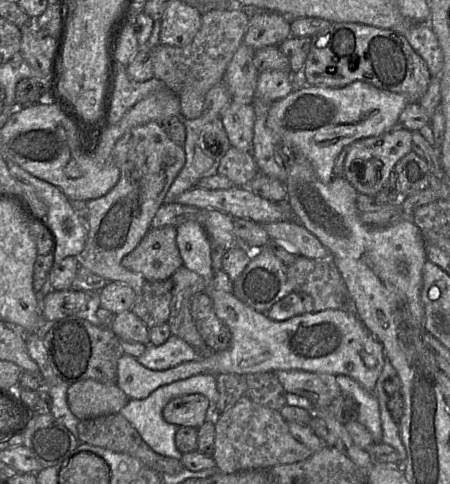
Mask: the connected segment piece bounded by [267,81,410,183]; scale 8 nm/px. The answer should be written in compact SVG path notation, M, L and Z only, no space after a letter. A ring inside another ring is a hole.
M362 81L342 88L307 85L272 103L267 125L283 144L311 163L321 182L329 183L341 151L359 139L379 136L400 126L400 114L409 102L403 94L381 90Z

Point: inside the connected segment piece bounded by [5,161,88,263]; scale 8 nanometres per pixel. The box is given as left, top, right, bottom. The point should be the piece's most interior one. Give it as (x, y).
(70, 230)

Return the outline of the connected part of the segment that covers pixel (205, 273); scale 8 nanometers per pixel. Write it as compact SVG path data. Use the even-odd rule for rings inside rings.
M187 221L176 227L176 243L183 266L205 279L205 293L211 298L217 317L231 332L230 346L210 357L183 362L164 371L155 371L141 365L133 356L123 354L117 363L116 385L129 399L145 399L157 388L198 374L239 374L277 370L346 375L364 389L374 392L383 369L385 354L382 344L371 334L359 317L350 309L332 309L306 313L285 321L275 321L240 301L232 292L213 287L214 270L211 262L211 241L196 221Z

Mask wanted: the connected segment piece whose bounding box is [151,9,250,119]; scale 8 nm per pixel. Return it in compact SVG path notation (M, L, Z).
M244 9L211 10L202 14L201 27L192 42L184 47L158 44L152 48L154 77L178 95L181 114L186 119L202 115L206 93L223 80L228 64L243 43L250 12Z

